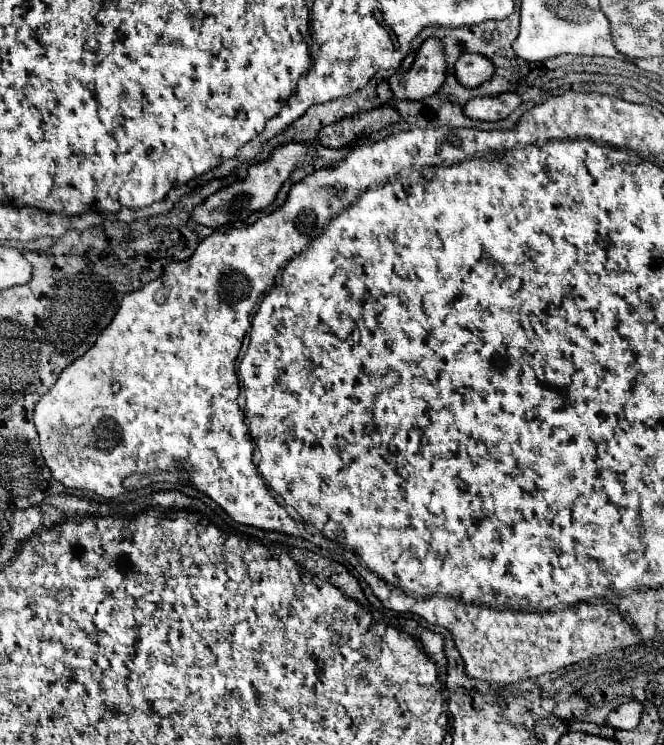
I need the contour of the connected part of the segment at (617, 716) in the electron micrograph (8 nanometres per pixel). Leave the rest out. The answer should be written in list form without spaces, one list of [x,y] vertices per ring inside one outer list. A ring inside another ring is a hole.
[[[629,701],[619,705],[617,709],[613,709],[607,717],[607,725],[615,727],[615,729],[635,729],[639,719],[643,713],[643,705],[641,701]]]

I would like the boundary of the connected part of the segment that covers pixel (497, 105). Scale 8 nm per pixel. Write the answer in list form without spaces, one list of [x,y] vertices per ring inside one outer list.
[[[499,93],[499,95],[485,95],[467,101],[465,113],[471,119],[479,121],[499,121],[505,119],[521,105],[521,97],[517,93]]]

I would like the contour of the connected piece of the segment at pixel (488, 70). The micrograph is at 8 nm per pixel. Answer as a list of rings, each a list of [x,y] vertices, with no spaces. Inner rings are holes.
[[[463,53],[459,57],[459,61],[455,63],[457,81],[471,89],[485,83],[493,75],[493,71],[495,71],[495,67],[493,67],[491,59],[481,53]]]

